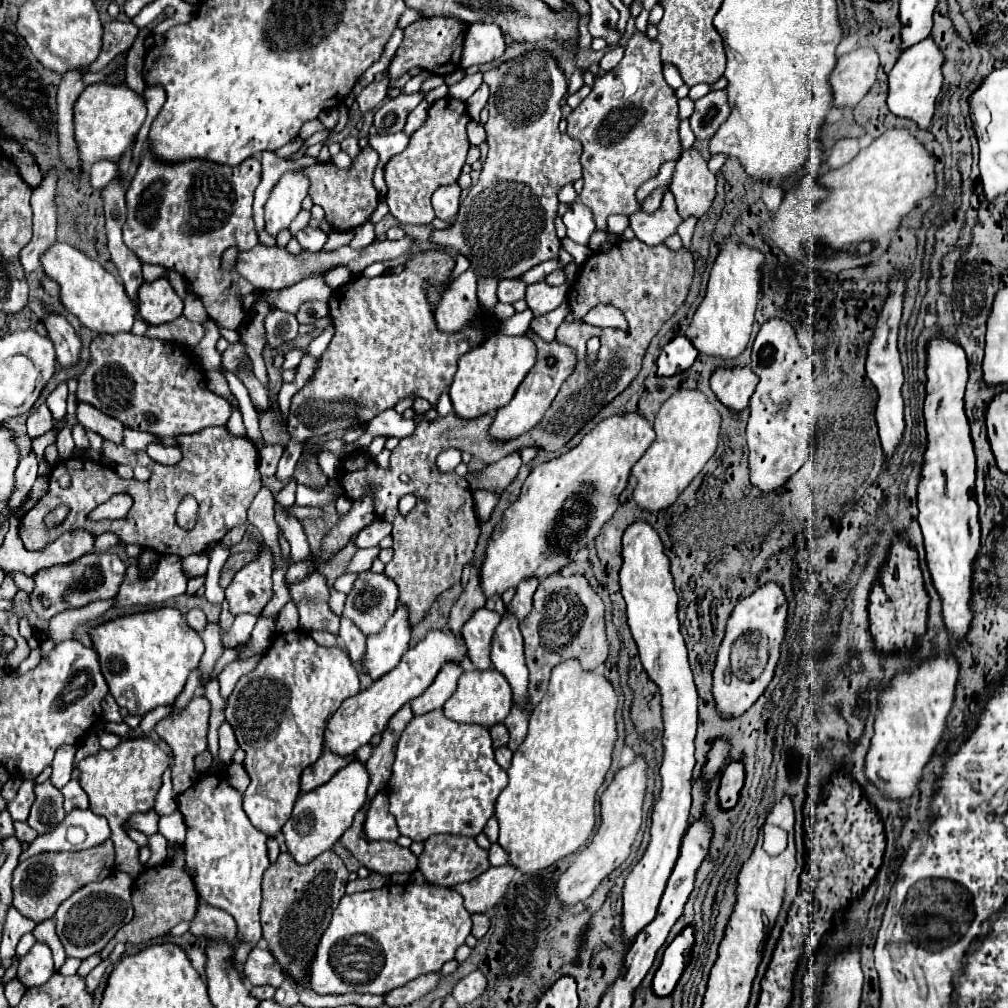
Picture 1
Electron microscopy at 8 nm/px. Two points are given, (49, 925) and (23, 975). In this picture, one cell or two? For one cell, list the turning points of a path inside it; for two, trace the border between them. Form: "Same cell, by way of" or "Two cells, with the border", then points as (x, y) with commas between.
Two cells, with the border (37, 942), (47, 944), (47, 947), (52, 951), (53, 961), (55, 962), (55, 969), (57, 971)

